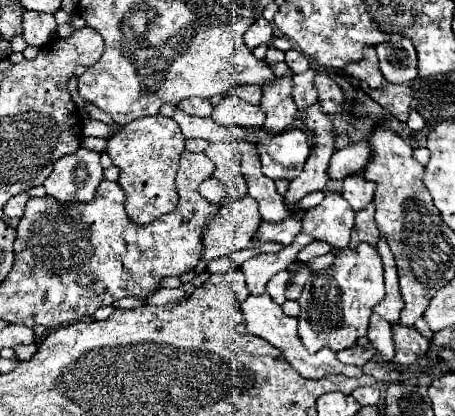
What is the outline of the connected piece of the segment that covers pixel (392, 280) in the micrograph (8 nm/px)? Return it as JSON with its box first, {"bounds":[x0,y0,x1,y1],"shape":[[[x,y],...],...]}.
{"bounds":[374,238,402,324],"shape":[[[380,238],[378,242],[378,254],[382,256],[384,262],[384,282],[386,282],[386,298],[374,306],[374,314],[378,314],[380,318],[384,318],[390,324],[396,324],[400,320],[400,312],[402,312],[402,298],[400,298],[400,284],[398,284],[398,276],[396,276],[396,262],[394,256],[386,244],[384,238]]]}

